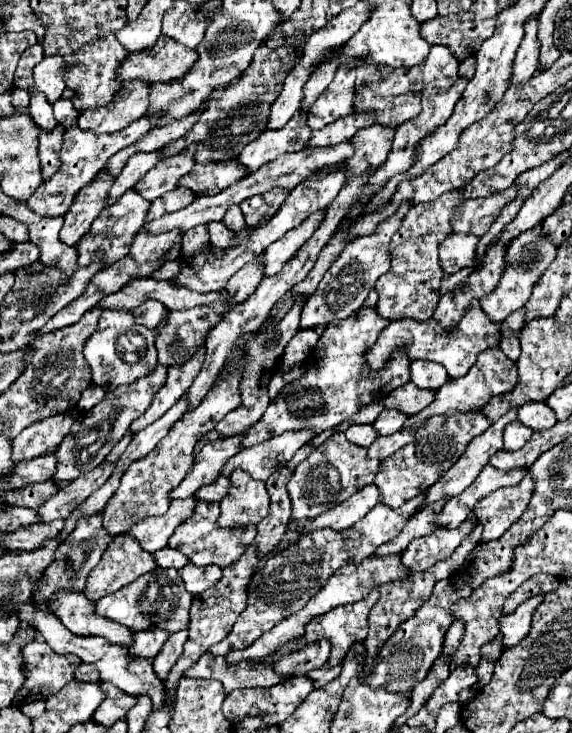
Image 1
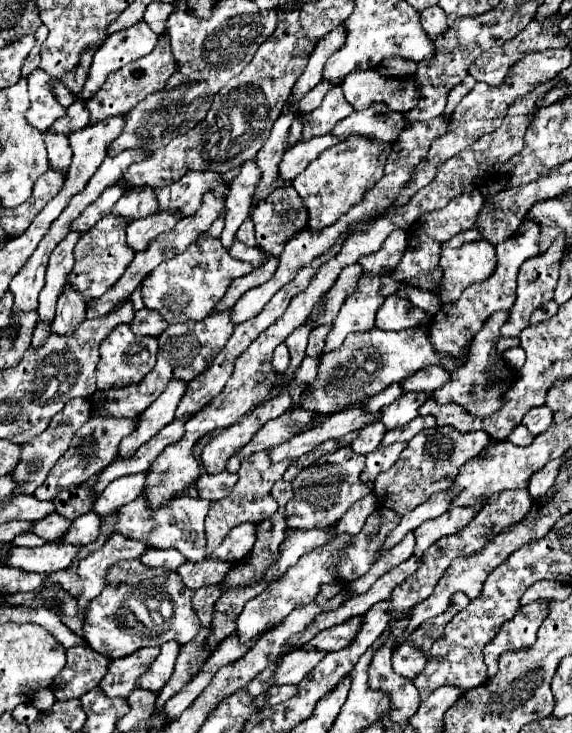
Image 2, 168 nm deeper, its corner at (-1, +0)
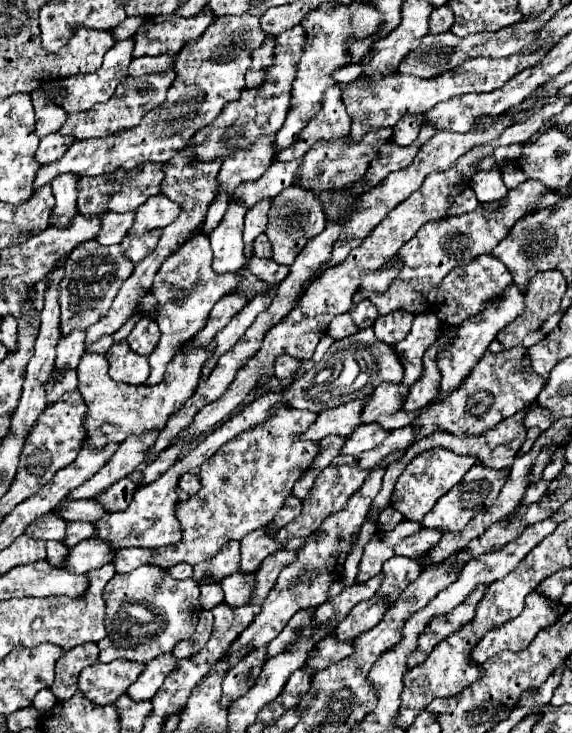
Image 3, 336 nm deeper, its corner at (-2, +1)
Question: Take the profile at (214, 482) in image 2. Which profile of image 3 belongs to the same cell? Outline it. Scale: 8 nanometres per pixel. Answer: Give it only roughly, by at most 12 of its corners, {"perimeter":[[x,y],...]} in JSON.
{"perimeter":[[184,474],[178,480],[178,488],[186,494],[200,490],[200,478]]}

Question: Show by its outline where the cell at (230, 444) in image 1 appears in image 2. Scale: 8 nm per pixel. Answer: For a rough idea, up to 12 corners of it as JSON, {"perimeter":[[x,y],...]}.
{"perimeter":[[291,409],[267,421],[229,457],[225,469],[237,473],[251,453],[297,435],[313,413]]}

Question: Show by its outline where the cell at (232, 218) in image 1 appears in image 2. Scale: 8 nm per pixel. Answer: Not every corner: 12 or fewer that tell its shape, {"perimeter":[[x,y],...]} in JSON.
{"perimeter":[[247,217],[237,229],[237,239],[255,247],[253,221]]}

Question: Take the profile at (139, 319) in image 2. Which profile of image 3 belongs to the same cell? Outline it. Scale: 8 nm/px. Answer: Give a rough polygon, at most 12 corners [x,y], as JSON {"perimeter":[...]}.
{"perimeter":[[142,318],[126,342],[136,354],[154,352],[160,336],[152,320]]}

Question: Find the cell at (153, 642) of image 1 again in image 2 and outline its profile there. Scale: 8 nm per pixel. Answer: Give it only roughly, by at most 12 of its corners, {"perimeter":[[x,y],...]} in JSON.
{"perimeter":[[145,647],[109,663],[101,689],[129,697],[151,667],[159,647]]}

